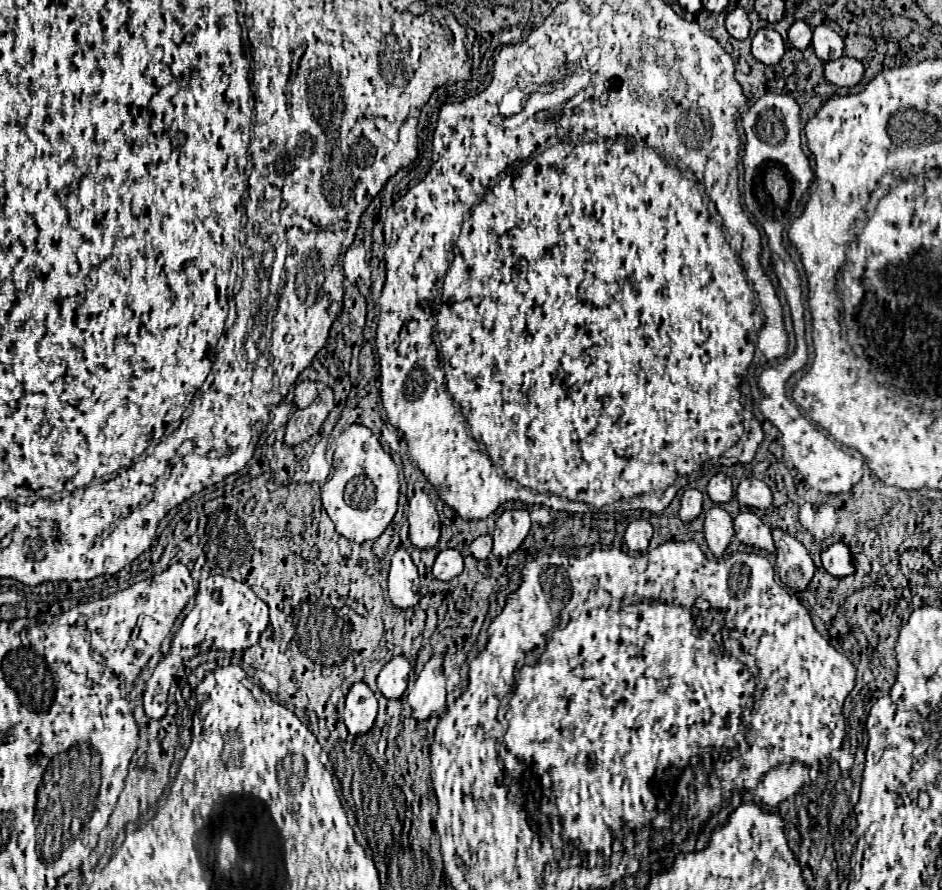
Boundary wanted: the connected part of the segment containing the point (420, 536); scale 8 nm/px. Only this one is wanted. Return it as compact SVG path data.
M417 490L413 494L413 498L409 500L411 544L419 550L433 548L439 540L439 528L441 528L441 520L435 510L435 504L431 502L431 498L423 490Z

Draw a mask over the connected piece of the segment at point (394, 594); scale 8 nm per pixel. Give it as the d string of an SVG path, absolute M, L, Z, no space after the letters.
M399 546L389 568L389 598L397 608L411 608L419 602L419 574L409 552Z

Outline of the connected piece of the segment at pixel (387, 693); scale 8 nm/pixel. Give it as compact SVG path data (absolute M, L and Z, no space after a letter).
M405 656L391 658L377 676L377 688L385 698L399 698L407 688L411 664Z

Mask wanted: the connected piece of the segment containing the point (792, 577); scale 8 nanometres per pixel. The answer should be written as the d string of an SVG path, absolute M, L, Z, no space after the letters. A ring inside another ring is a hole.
M773 528L773 540L775 540L775 556L777 556L777 568L779 578L783 584L803 590L815 572L815 564L805 550L805 546L783 532L781 528Z

